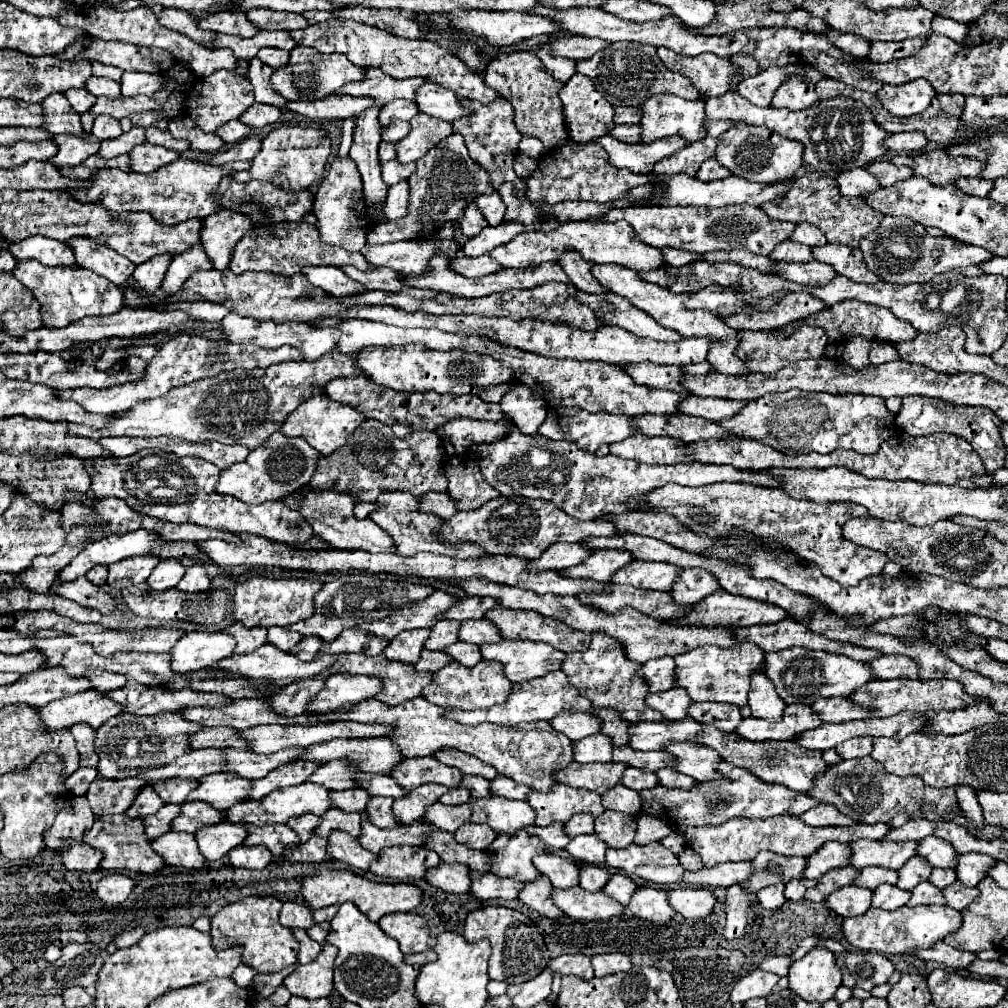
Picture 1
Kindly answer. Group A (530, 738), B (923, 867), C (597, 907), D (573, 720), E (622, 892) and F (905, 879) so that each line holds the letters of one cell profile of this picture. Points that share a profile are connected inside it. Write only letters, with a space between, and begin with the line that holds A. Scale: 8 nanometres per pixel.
A
B F
C
D
E

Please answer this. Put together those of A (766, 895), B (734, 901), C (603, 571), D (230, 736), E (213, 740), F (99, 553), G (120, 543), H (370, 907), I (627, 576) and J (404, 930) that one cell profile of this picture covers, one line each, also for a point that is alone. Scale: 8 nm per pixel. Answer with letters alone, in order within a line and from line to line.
A
B
C
D E
F G
H
I
J

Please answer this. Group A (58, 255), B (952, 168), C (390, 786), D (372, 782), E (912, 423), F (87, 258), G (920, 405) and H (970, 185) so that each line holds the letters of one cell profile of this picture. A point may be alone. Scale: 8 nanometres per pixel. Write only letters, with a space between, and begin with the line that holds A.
A
B
C D
E G
F
H

